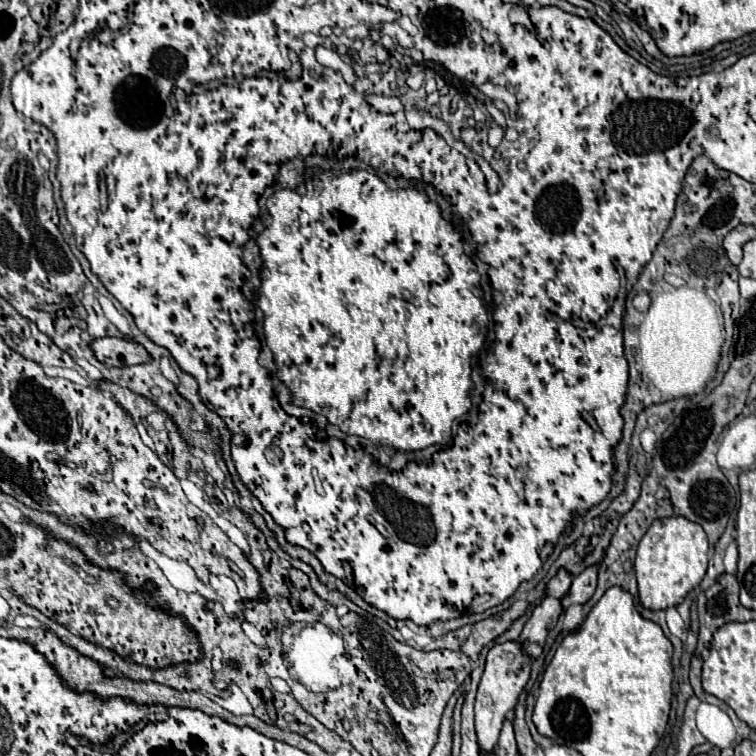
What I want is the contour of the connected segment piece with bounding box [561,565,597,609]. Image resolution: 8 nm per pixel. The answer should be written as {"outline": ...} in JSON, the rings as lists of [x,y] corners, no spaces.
{"outline":[[[591,565],[579,577],[573,577],[569,593],[561,599],[563,609],[567,609],[571,605],[587,603],[595,591],[595,585],[597,585],[597,565]]]}

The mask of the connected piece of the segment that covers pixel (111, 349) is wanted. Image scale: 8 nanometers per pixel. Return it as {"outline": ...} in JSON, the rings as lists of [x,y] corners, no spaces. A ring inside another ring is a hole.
{"outline":[[[123,337],[95,339],[91,343],[91,351],[97,361],[111,367],[127,367],[151,359],[149,353],[139,343],[133,343],[131,339],[123,339]]]}

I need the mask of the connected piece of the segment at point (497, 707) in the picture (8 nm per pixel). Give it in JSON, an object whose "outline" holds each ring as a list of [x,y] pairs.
{"outline":[[[501,643],[501,645],[491,647],[487,655],[487,663],[485,663],[485,673],[479,683],[477,701],[475,701],[475,711],[477,711],[475,731],[477,731],[477,743],[479,743],[481,755],[491,755],[495,751],[501,725],[509,717],[523,687],[527,685],[529,671],[531,671],[531,659],[525,655],[519,643]]]}

